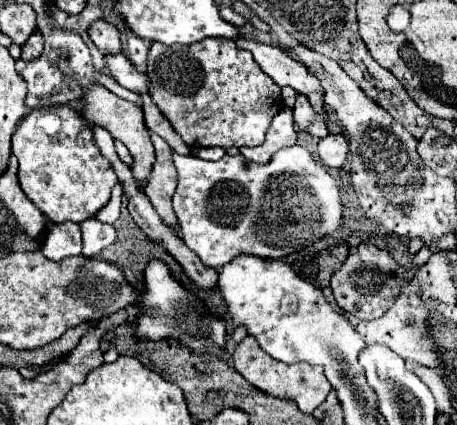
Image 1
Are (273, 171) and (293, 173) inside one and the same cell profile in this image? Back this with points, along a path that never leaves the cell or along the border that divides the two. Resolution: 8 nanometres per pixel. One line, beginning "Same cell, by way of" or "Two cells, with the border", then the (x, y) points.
Same cell, by way of (289, 168)

